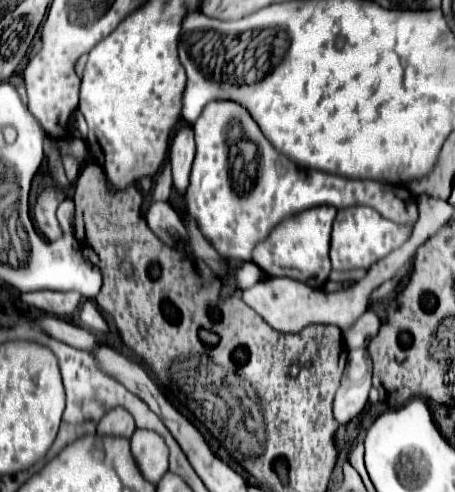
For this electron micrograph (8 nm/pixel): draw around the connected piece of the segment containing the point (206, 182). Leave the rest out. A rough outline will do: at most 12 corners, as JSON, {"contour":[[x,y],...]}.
{"contour":[[238,102],[192,130],[190,216],[248,262],[286,216],[372,206],[416,224],[404,186],[296,166]]}

